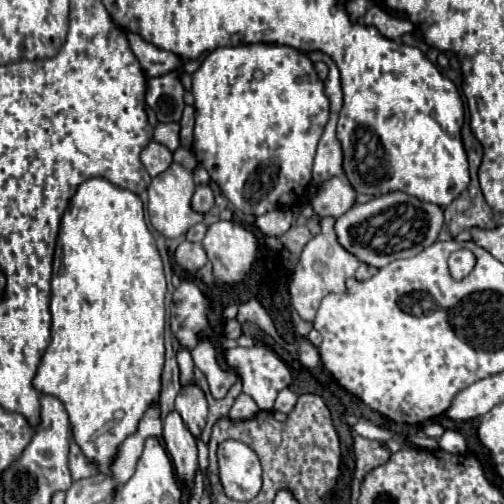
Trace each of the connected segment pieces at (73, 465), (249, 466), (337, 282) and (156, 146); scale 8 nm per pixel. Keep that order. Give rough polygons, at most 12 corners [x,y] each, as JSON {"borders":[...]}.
{"borders":[[[70,438],[68,457],[72,479],[96,475],[94,461],[84,459]],[[240,441],[220,443],[224,491],[248,501],[262,487],[258,455]],[[334,219],[304,247],[290,303],[308,323],[360,265],[340,247]],[[152,139],[140,159],[150,177],[160,175],[172,163],[172,151]]]}

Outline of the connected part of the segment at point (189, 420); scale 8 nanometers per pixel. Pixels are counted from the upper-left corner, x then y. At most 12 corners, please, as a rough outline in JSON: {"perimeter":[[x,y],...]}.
{"perimeter":[[182,387],[176,397],[188,431],[200,439],[208,417],[202,389]]}

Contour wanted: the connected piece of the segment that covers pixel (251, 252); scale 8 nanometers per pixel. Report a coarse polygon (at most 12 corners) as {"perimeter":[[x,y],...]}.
{"perimeter":[[232,221],[210,225],[202,245],[224,283],[246,279],[254,233]]}

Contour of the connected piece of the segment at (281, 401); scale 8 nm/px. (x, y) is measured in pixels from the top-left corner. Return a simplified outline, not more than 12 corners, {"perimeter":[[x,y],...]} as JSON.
{"perimeter":[[290,389],[278,393],[274,409],[290,413],[296,397]]}

